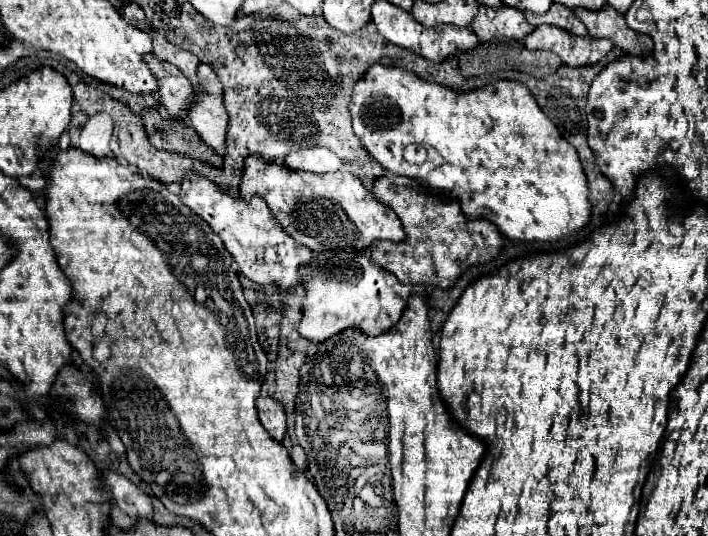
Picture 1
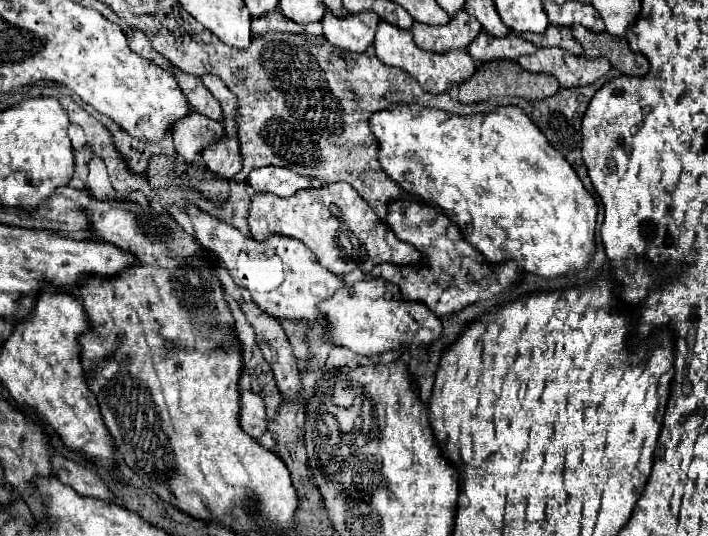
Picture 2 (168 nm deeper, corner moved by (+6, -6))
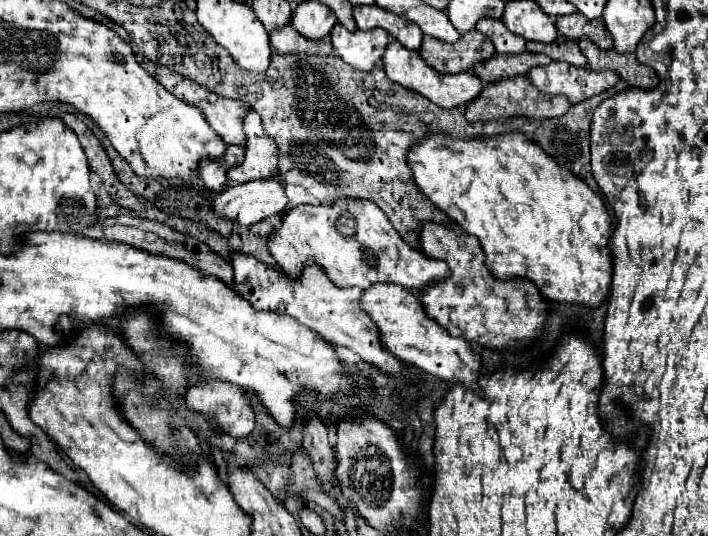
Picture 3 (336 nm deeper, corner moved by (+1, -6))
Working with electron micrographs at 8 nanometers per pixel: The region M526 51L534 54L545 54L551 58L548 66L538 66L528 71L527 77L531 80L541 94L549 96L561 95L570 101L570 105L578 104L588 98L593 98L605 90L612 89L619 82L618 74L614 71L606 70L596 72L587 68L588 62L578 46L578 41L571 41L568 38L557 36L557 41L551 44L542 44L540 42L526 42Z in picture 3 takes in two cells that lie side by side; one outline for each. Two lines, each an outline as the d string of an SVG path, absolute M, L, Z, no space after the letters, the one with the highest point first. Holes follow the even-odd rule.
M557 36L557 41L551 44L540 42L526 42L526 51L534 54L545 54L551 61L560 61L577 66L577 68L587 68L588 62L578 46L578 41L571 41L568 38Z
M560 61L531 68L527 77L541 94L564 96L570 105L593 98L619 82L619 76L614 71L596 72Z

